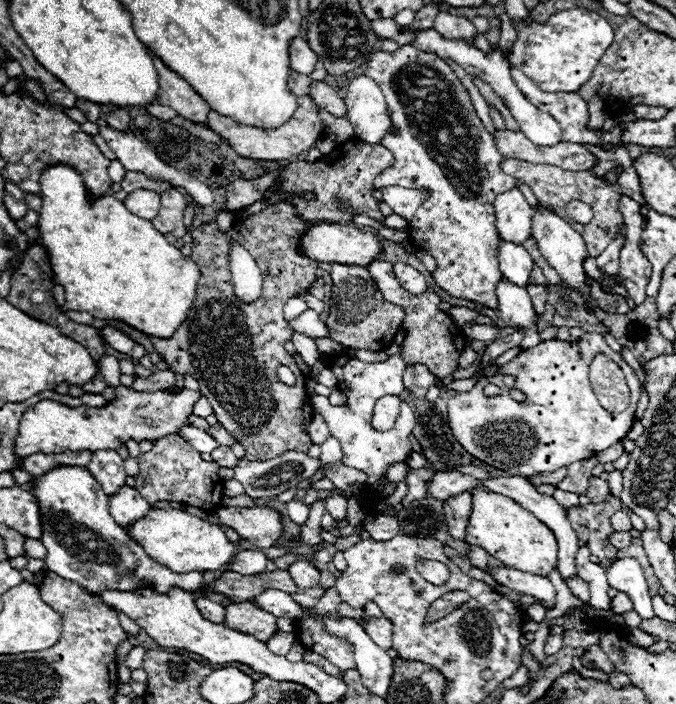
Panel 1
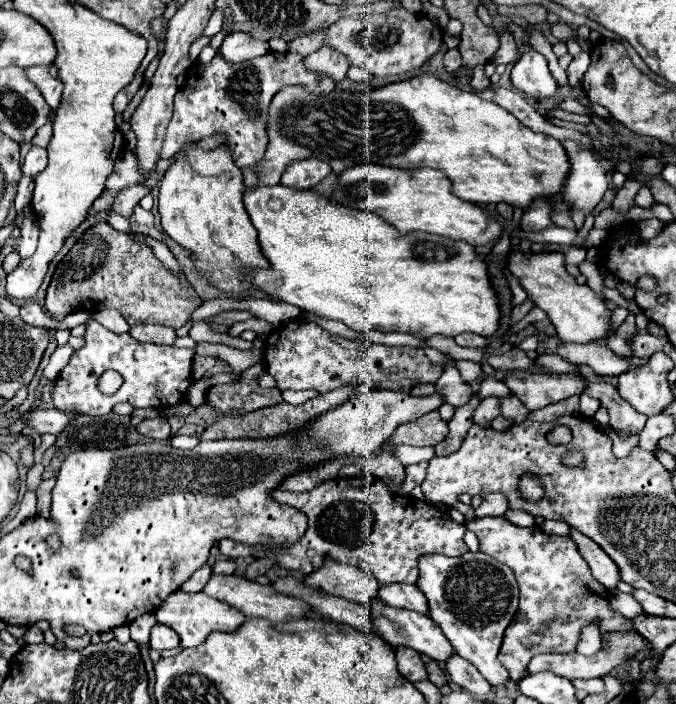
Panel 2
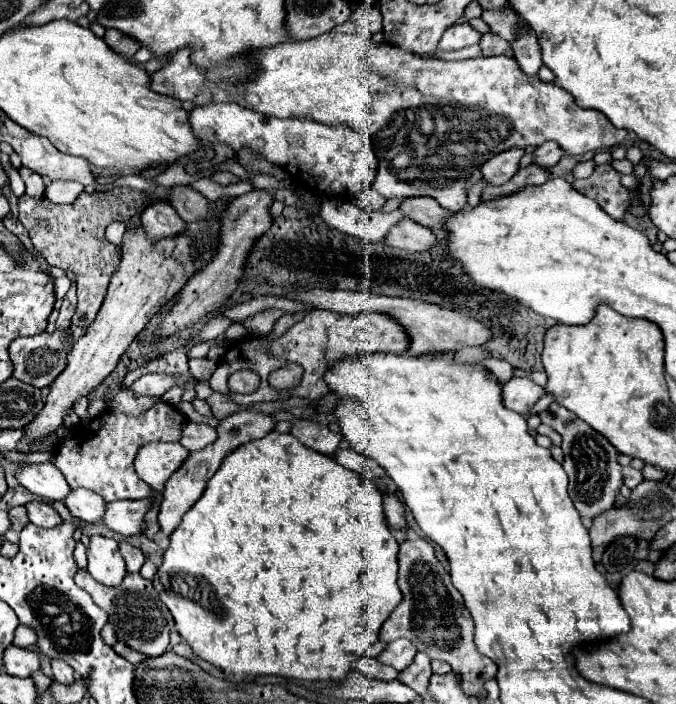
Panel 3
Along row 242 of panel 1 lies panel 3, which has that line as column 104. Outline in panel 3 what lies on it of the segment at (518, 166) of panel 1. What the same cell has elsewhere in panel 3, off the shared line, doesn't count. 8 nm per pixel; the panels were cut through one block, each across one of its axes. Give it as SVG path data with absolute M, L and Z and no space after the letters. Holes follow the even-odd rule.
M78 570L74 580L76 580L76 584L80 584L80 588L90 592L90 596L94 598L94 602L100 608L104 608L108 612L110 622L114 624L120 642L146 654L148 658L156 658L166 652L166 648L170 644L168 634L170 634L170 630L174 630L174 622L172 622L168 608L160 602L150 580L142 578L140 574L126 574L124 582L118 588L108 588L100 582L92 580L92 576L84 570Z

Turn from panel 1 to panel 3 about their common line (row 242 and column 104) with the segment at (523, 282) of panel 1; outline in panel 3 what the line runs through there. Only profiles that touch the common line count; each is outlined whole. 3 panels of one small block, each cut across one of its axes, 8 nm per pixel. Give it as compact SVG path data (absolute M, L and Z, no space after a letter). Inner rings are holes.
M86 488L72 490L70 496L64 500L64 504L76 518L90 522L90 524L102 522L102 516L106 512L106 500Z

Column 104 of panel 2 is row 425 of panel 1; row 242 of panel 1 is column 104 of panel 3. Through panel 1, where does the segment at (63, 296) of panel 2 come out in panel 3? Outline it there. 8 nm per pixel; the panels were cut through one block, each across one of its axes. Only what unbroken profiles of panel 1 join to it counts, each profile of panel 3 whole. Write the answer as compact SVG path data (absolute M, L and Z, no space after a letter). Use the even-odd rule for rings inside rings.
M116 188L108 192L82 192L74 204L52 204L48 198L32 198L28 194L18 198L18 208L23 208L22 224L30 232L30 240L34 248L44 256L50 266L70 270L76 277L78 303L72 318L72 324L88 328L106 296L108 282L114 270L120 264L120 254L112 244L104 240L104 230L112 222L130 222L142 208L156 202L154 196L132 190L132 188ZM31 213L31 214L30 214ZM76 218L76 228L74 228ZM46 220L48 228L40 228L36 222Z

